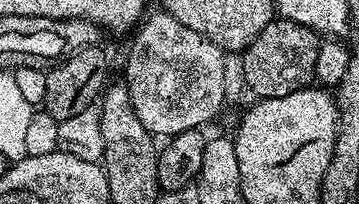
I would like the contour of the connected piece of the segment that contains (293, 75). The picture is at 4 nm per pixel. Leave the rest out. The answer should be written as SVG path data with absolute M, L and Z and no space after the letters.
M274 19L259 31L259 35L248 47L240 54L241 60L241 77L245 80L245 85L254 93L254 98L264 99L266 97L282 97L296 89L304 89L314 80L313 72L315 71L315 59L321 46L318 34L312 29L303 27L294 21L284 19Z

